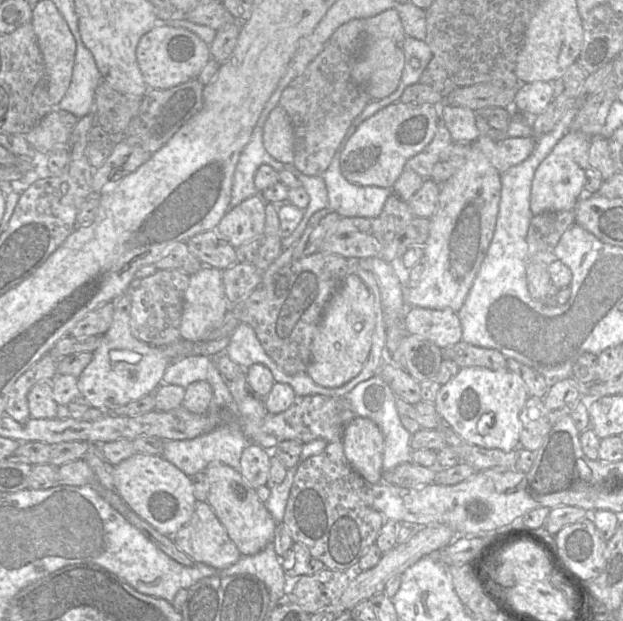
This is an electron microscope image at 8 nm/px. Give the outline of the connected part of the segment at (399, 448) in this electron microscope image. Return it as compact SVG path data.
M379 375L359 383L344 397L351 403L356 416L369 418L380 428L384 436L383 470L391 470L402 463L411 462L412 434L401 423L395 404L396 395Z

